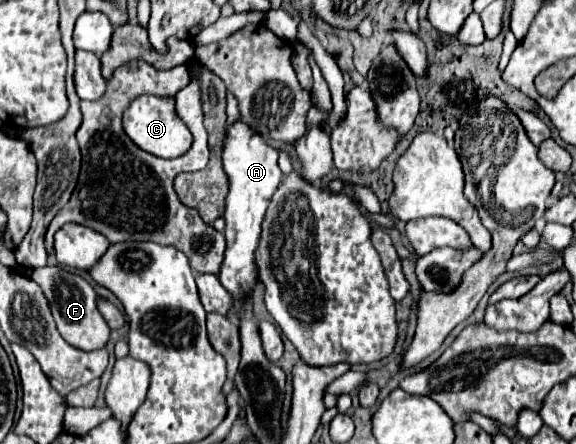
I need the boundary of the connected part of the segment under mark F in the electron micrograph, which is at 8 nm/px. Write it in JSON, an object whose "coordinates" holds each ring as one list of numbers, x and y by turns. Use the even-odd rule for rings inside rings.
{"coordinates":[[48,264,42,268,34,268,30,278,34,282,38,282,42,292,46,294,46,300,50,302,50,312,58,326,58,332,62,334,62,338,68,344,74,344,80,350,104,348,104,344,108,342,108,336,110,336,110,328,96,306,98,296,94,292,94,288,82,276,72,274,56,264]]}

